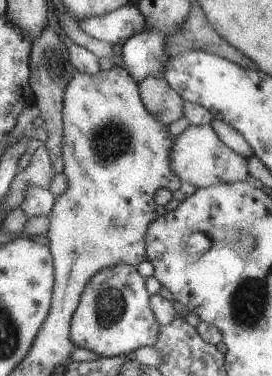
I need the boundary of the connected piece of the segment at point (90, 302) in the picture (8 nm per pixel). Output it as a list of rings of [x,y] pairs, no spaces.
[[[125,264],[101,268],[91,276],[79,295],[79,302],[69,320],[69,340],[79,349],[85,349],[99,358],[113,357],[128,353],[143,346],[155,344],[159,324],[149,304],[149,294],[145,289],[145,278],[141,277],[136,267]]]

